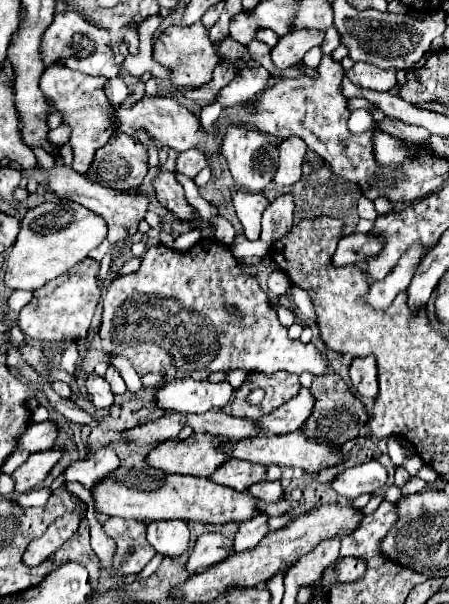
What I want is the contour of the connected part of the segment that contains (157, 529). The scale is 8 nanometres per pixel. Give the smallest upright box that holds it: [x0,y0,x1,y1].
[147,521,189,557]

